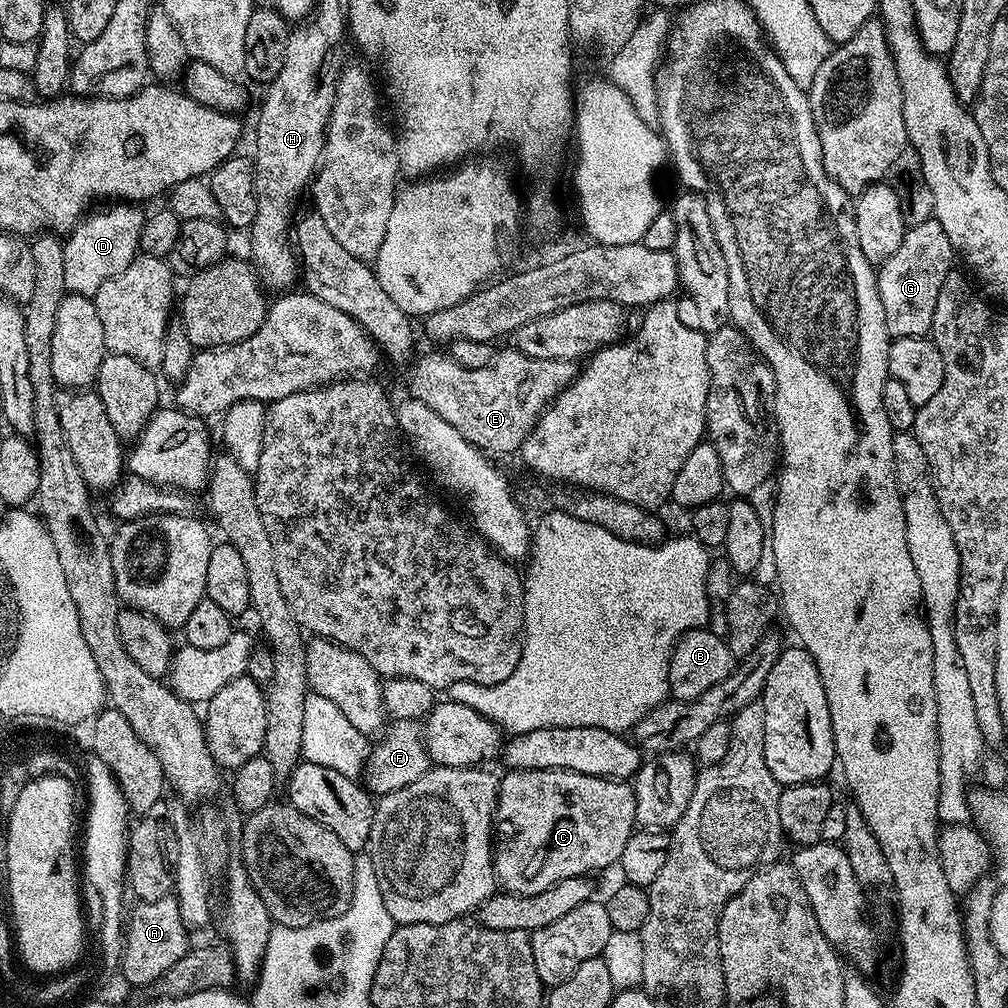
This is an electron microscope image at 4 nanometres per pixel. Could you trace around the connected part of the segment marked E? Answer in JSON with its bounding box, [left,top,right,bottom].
[408,346,577,453]

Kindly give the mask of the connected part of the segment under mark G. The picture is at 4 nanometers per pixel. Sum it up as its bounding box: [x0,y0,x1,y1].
[876,218,954,338]

